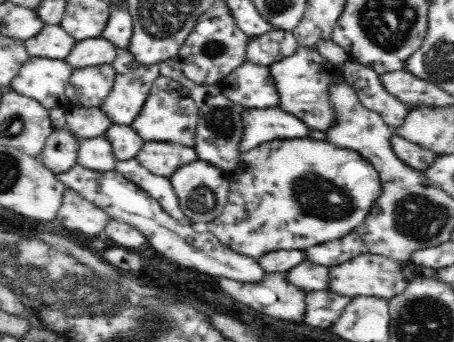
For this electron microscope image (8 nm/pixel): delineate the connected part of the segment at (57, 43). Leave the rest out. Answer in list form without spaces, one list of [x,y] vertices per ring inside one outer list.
[[[45,25],[39,35],[24,41],[30,57],[63,59],[68,58],[77,43],[64,28],[58,25]]]

